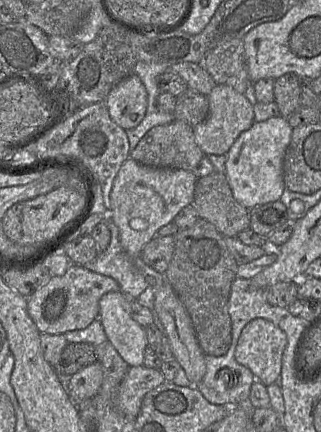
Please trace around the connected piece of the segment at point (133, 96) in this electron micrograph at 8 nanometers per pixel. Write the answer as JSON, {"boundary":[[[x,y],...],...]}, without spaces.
{"boundary":[[[131,73],[109,92],[105,101],[112,120],[129,130],[138,126],[145,116],[147,91],[141,79]]]}

